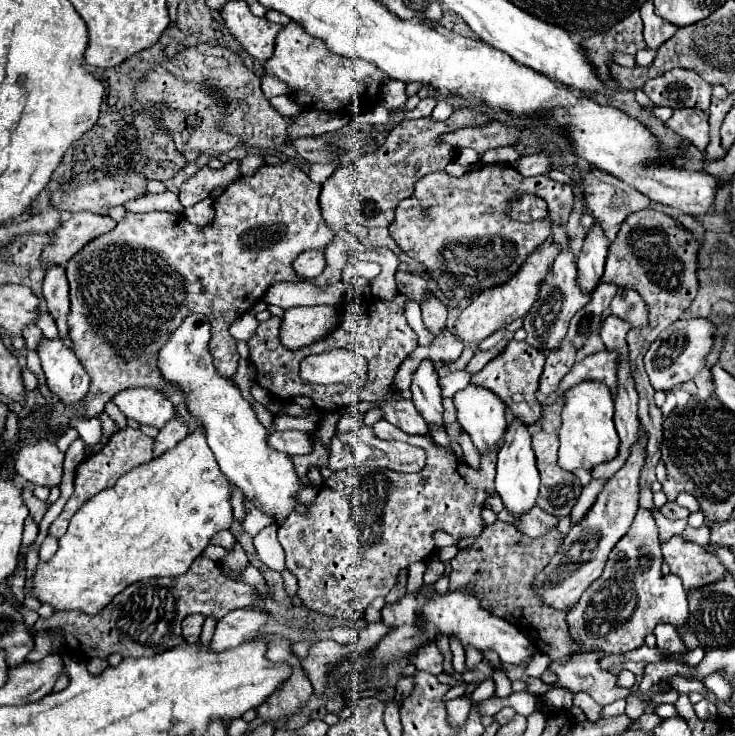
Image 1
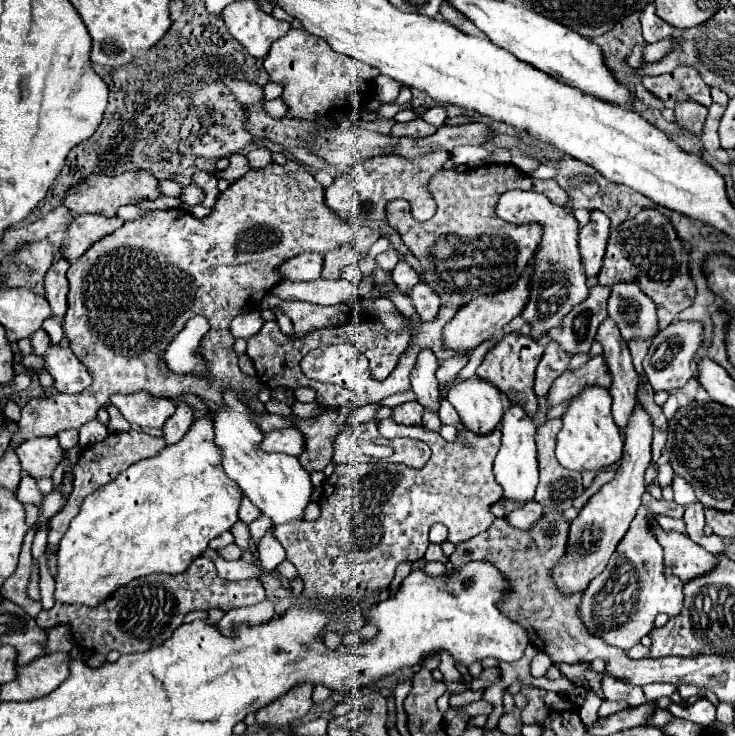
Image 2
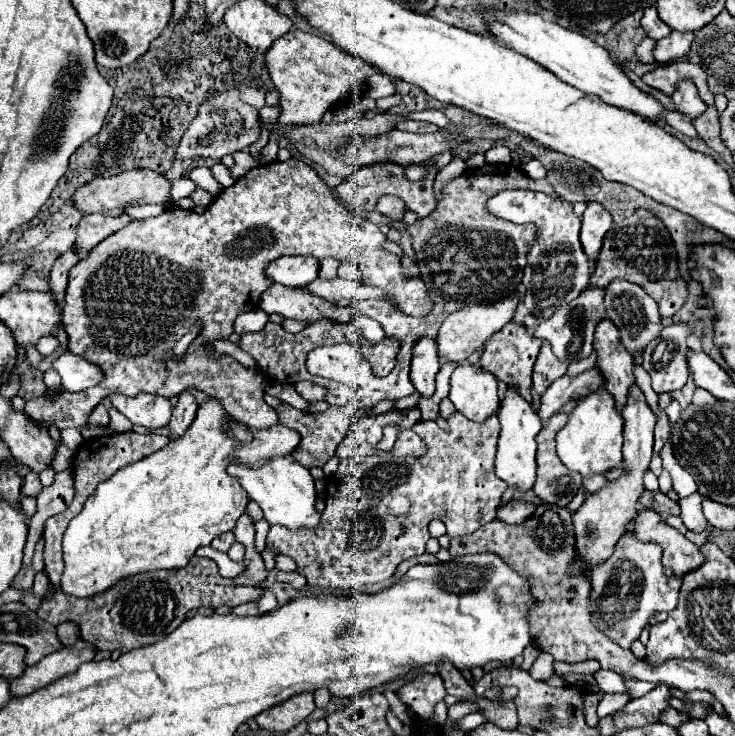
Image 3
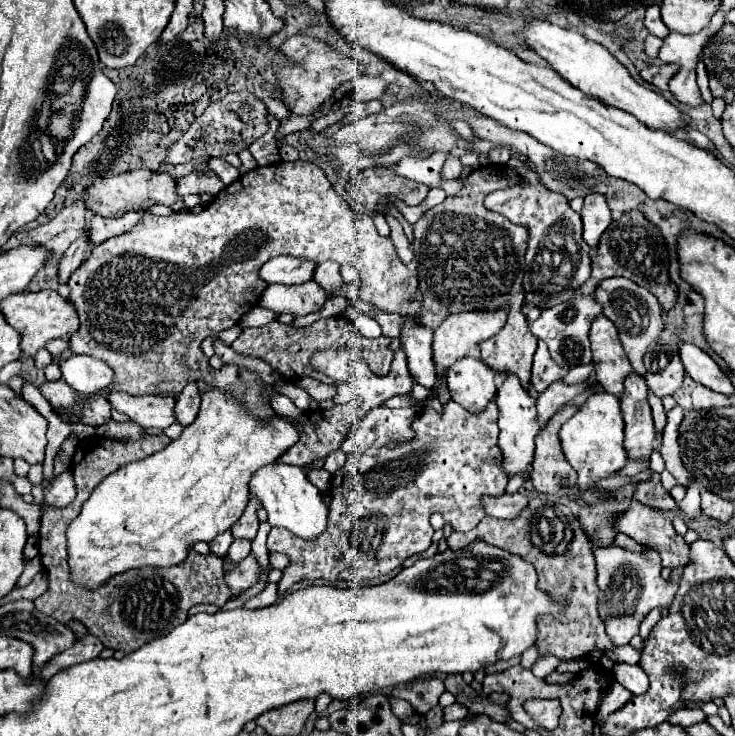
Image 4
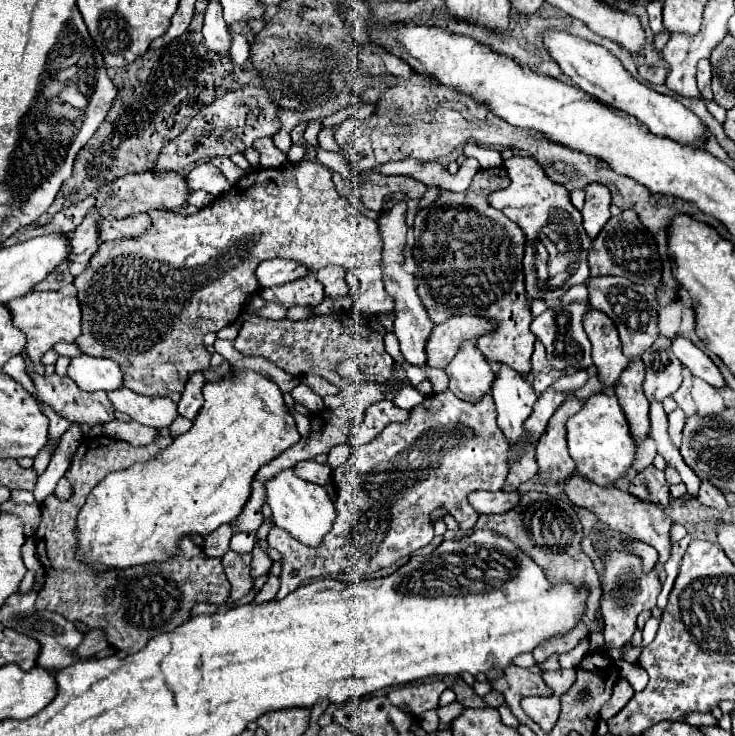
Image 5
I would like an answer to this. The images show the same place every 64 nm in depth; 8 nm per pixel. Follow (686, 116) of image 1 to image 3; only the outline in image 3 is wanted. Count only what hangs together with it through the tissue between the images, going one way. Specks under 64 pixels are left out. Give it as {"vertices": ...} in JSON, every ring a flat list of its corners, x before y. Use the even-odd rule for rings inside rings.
{"vertices":[[680,80,680,82,676,84,676,90,674,90,672,100,674,100,676,108,678,108,682,114,690,116,690,118,696,118,696,116,700,116,700,114,706,110,706,104,700,100,698,90,696,90,696,86,692,84,692,80]]}

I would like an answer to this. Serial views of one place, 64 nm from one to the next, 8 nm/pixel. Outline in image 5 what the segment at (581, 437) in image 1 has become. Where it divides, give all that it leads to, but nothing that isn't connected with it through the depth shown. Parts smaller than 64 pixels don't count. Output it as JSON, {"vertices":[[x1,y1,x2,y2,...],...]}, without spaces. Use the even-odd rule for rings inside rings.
{"vertices":[[600,392,590,396,582,410,566,422,566,428,570,456,576,462,576,472,580,472,584,478,598,486,614,486,630,472,636,460,636,440,632,440,630,424,614,394]]}

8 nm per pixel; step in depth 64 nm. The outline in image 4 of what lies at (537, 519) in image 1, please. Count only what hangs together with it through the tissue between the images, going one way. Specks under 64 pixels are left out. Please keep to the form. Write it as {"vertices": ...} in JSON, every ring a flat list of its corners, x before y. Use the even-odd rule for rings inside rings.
{"vertices":[[520,492,514,494,502,494,502,496,484,496,482,508,488,516,494,518,514,518,518,512,528,504,528,498,522,496]]}

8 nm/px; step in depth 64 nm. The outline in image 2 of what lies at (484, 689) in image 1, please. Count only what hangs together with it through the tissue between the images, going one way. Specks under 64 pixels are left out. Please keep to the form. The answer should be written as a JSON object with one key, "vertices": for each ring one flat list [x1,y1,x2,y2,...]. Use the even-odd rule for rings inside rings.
{"vertices":[[466,690,462,694,454,694,450,696,450,704,452,706,464,706,464,704,470,704,470,702,476,702,482,698,482,692,474,692,474,690]]}

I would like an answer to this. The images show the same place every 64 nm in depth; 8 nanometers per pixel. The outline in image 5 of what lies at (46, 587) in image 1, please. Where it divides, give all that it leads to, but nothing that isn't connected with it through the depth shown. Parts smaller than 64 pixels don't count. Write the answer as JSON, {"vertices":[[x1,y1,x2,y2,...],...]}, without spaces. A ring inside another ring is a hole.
{"vertices":[[230,366,228,374,218,382,206,382,202,394,204,406,188,432,180,434,160,452,160,456,156,456,156,460,112,472,88,494,86,504,78,514,78,546,80,558,94,564,96,570,168,560,176,552,176,544,182,536,204,536,220,524,234,522,250,496,250,484,260,466,268,464,300,440,296,420,284,402,282,390,274,380,260,372]]}

